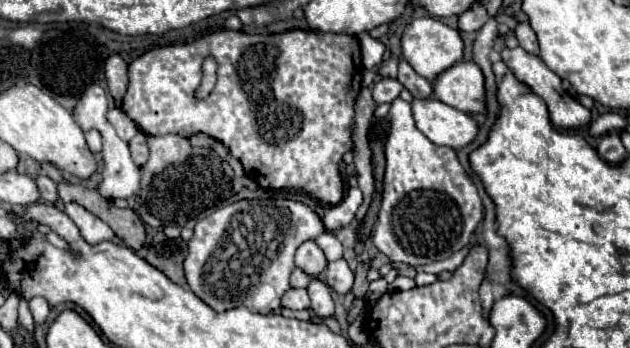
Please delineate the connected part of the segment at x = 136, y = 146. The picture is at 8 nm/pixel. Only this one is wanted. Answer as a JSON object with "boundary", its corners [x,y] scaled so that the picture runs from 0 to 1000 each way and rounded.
{"boundary":[[[217,379],[208,402],[205,402],[205,425],[208,425],[208,448],[211,448],[211,466],[217,477],[227,477],[237,454],[237,420],[233,420],[233,391]]]}

